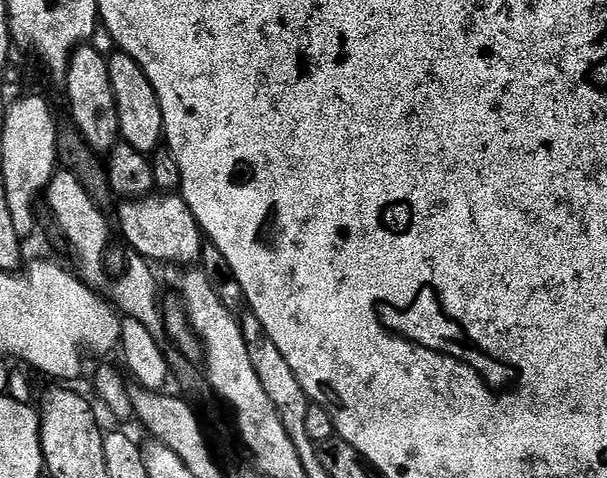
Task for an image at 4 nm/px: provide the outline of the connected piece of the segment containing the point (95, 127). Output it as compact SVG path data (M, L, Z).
M90 45L77 47L68 62L68 73L62 80L62 86L68 90L68 107L72 110L73 119L71 122L82 133L90 149L97 153L111 151L120 139L120 126L105 55Z

